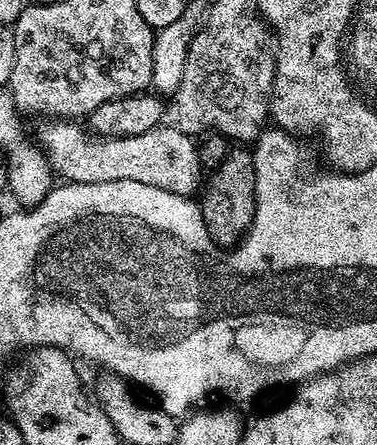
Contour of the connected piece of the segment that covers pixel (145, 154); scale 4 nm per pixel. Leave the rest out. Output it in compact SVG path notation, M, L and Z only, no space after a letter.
M47 118L40 124L43 125L39 128L37 143L47 155L52 173L59 175L60 172L64 181L72 184L100 184L132 180L145 182L145 186L157 186L161 190L169 190L173 194L186 197L200 191L205 169L203 163L199 161L196 141L177 127L160 126L153 130L145 130L145 134L116 140L102 138L87 140L89 132L82 123Z

